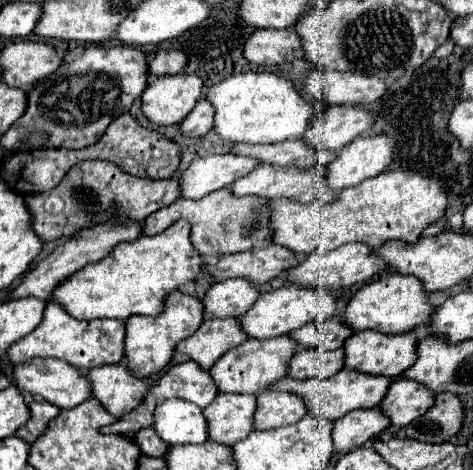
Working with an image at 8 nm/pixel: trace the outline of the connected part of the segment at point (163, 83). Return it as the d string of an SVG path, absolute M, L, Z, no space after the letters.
M197 74L159 76L141 94L143 114L157 126L179 124L201 98L203 78Z

